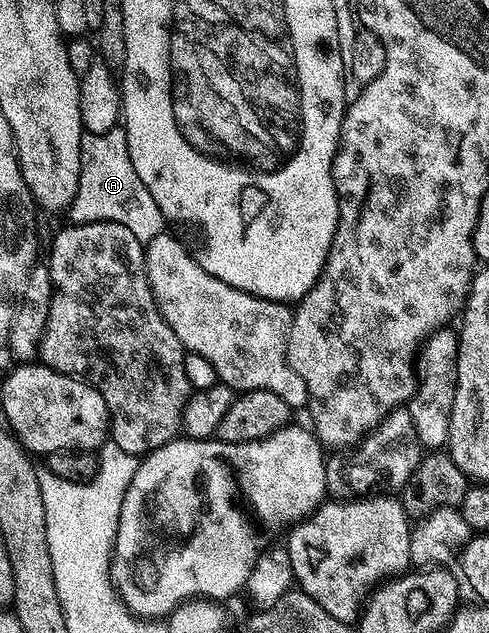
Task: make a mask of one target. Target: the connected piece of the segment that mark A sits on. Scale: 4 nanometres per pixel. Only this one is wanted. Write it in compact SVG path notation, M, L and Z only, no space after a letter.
M124 126L112 127L107 133L82 134L79 189L67 209L67 215L73 223L127 225L143 245L166 230L167 224L159 205L155 205L155 197L151 197L139 173L135 173L135 165L131 165Z

